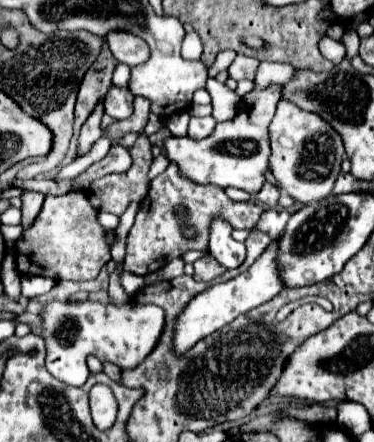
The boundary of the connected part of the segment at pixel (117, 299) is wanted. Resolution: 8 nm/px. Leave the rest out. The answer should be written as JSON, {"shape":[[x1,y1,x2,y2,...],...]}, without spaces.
{"shape":[[114,271,112,275,110,275,110,287,108,287,108,295,110,295,110,303,112,305,126,305,128,303,128,295,126,295,126,291,120,287,120,283,118,283,118,271]]}

